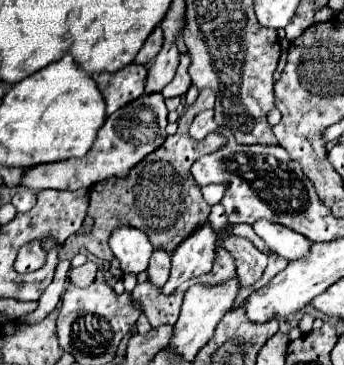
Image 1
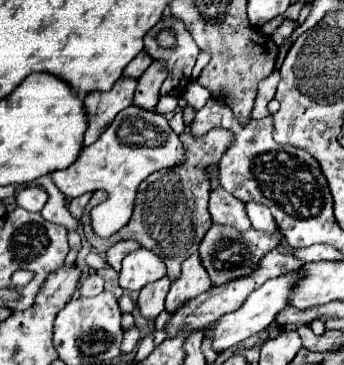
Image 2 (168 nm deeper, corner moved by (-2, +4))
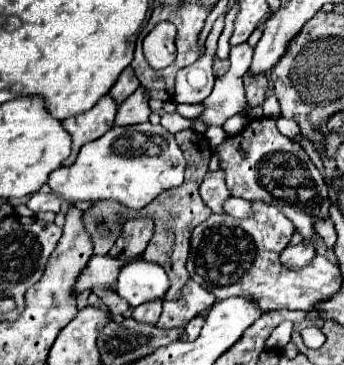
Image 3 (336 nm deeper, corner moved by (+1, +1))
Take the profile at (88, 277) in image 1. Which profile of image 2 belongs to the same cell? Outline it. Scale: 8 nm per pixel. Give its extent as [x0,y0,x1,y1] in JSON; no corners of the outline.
[81,274,103,296]

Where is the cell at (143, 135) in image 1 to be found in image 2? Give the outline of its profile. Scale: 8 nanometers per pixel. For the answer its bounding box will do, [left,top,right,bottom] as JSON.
[51,106,183,236]

